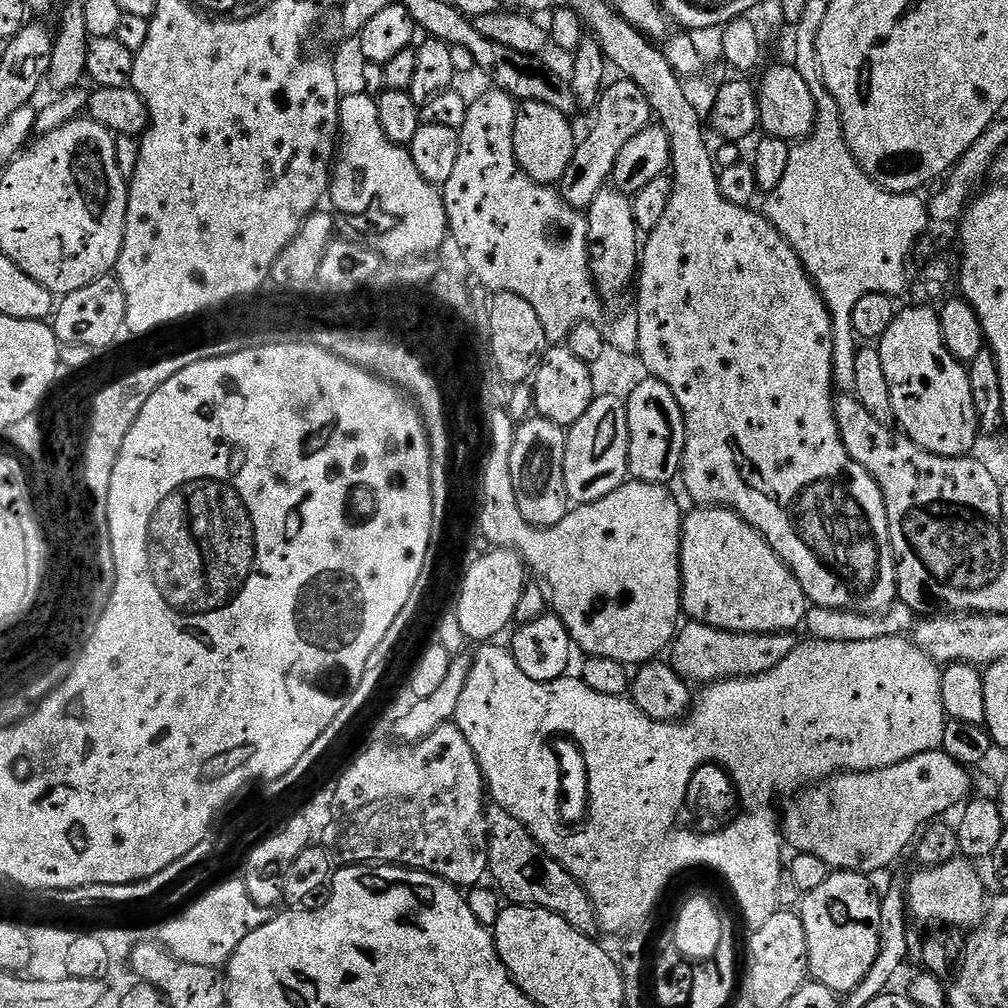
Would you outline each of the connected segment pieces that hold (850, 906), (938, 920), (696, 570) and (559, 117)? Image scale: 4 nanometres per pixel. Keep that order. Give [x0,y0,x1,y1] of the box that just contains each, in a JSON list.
[[798,871,880,994],[906,858,986,930],[680,506,810,634],[514,100,578,186]]

